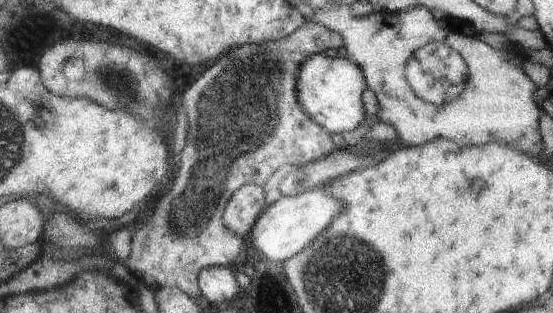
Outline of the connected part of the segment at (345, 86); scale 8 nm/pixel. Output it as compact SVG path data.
M316 54L305 59L299 71L299 80L297 81L297 98L301 102L303 109L309 116L328 130L330 133L344 133L356 129L360 123L364 124L366 117L365 93L369 90L365 72L358 64L350 61L348 57L339 54L336 58L330 58L324 55Z

